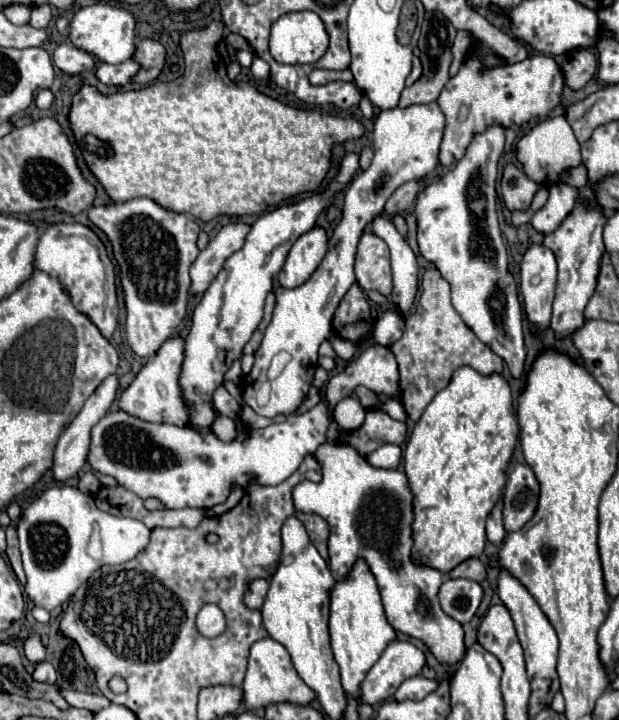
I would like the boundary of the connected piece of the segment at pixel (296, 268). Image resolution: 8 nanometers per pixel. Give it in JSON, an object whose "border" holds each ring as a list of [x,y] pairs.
{"border":[[[310,229],[290,249],[284,267],[278,273],[278,281],[284,289],[294,289],[310,279],[314,269],[320,265],[328,249],[328,237],[324,229]]]}

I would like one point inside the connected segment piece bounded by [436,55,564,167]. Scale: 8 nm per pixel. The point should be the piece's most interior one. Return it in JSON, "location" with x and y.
{"location":[514,94]}

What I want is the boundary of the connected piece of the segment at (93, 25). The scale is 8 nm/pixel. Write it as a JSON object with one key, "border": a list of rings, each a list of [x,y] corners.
{"border":[[[94,3],[74,13],[68,25],[68,39],[72,41],[74,47],[94,55],[104,63],[124,63],[134,53],[134,27],[136,27],[136,21],[128,11]]]}

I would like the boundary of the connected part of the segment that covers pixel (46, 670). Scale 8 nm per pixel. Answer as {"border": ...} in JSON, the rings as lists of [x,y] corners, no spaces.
{"border":[[[42,661],[42,663],[36,665],[32,677],[34,677],[36,681],[40,681],[40,683],[54,683],[54,681],[56,681],[56,669],[52,667],[52,663]]]}

